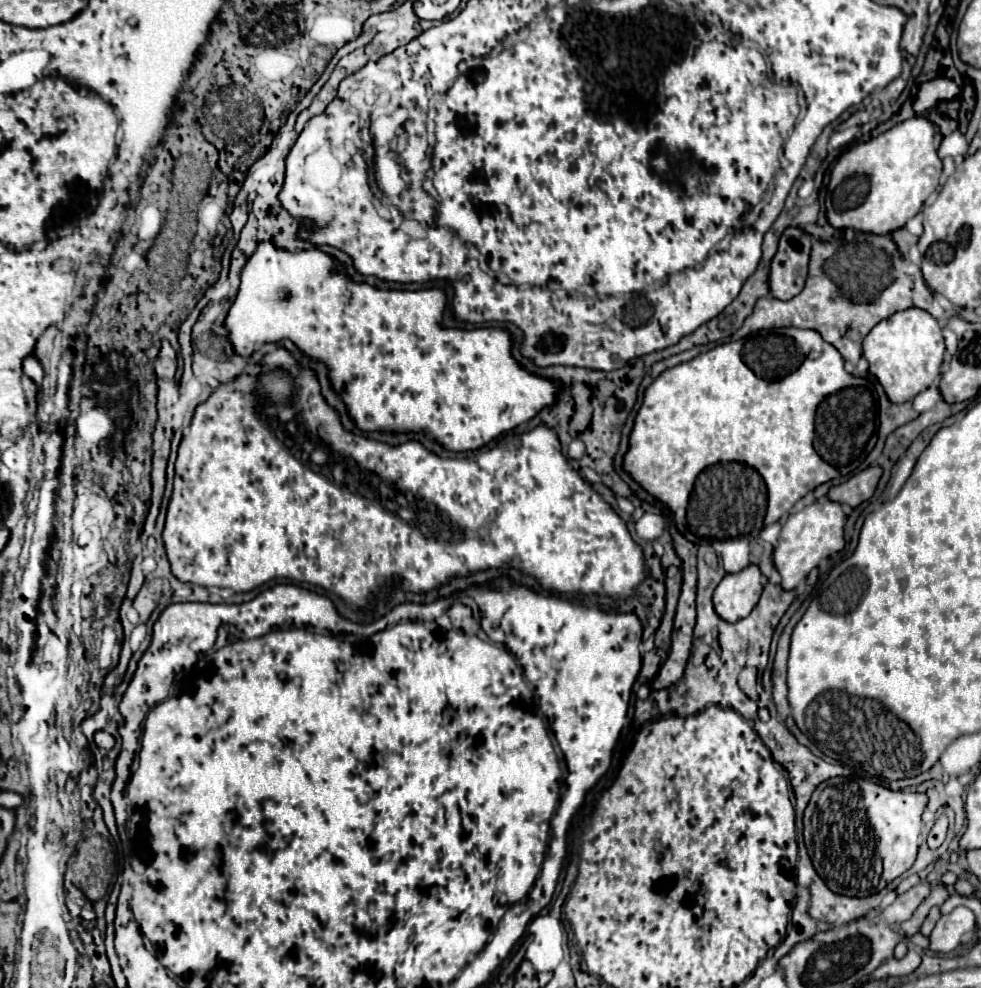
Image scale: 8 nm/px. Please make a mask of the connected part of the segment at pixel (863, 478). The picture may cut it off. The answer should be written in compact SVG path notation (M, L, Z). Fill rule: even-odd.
M868 467L854 477L850 477L846 483L836 485L828 491L828 497L838 503L848 503L850 507L858 507L860 503L868 501L874 495L874 489L878 485L878 479L882 475L882 467Z

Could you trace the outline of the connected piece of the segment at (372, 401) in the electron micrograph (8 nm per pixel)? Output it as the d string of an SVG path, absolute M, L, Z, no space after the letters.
M266 241L266 243L258 245L254 255L248 259L246 267L242 269L240 291L238 291L236 301L232 303L230 313L226 317L226 329L228 329L230 343L232 343L232 347L234 347L234 351L238 355L252 355L256 343L292 339L300 347L300 351L304 351L308 357L324 361L330 367L330 377L332 377L334 387L342 393L352 419L356 421L356 425L362 431L398 431L398 433L400 431L426 431L428 435L436 437L444 447L448 447L452 451L472 451L472 449L480 449L482 445L490 443L500 433L510 431L510 429L518 427L520 423L530 421L540 409L544 409L546 405L550 405L554 401L554 397L558 393L558 385L550 383L546 379L538 379L538 377L530 375L528 371L524 371L512 359L512 355L510 355L510 347L512 347L510 335L504 329L472 329L472 331L442 329L440 327L440 317L442 317L444 305L446 305L446 295L440 289L420 289L420 291L374 289L370 285L350 281L348 275L342 271L342 265L334 257L330 257L330 255L318 251L318 249L300 251L300 253L288 253L288 251L282 251L282 249L276 249L270 241Z

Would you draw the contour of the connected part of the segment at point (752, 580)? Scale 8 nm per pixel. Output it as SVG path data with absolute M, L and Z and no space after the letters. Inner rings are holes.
M756 565L744 567L744 571L724 575L714 591L714 609L716 613L736 623L750 615L752 607L758 603L762 593L762 573Z

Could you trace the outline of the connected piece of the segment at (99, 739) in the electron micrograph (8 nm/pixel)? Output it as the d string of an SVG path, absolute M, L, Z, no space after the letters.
M96 731L94 733L94 741L96 741L96 745L100 749L106 749L106 751L114 747L114 737L110 733L106 733L106 731Z

